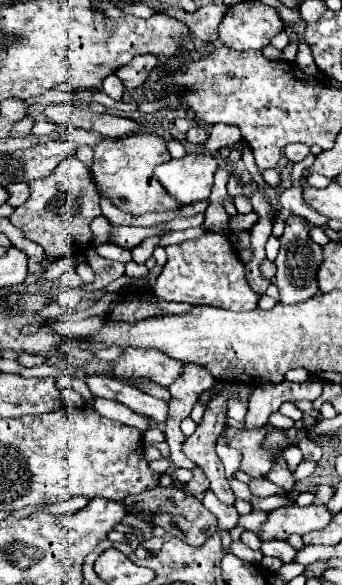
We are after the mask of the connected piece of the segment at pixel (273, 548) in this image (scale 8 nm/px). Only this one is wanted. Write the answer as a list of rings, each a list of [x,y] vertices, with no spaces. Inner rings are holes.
[[[263,541],[261,553],[271,555],[271,557],[279,557],[283,563],[291,563],[291,561],[295,561],[297,549],[291,547],[287,541]]]

